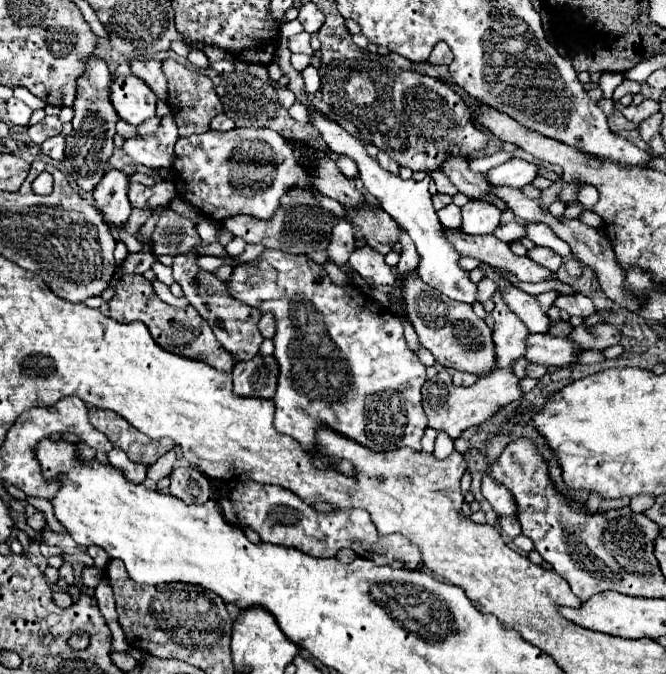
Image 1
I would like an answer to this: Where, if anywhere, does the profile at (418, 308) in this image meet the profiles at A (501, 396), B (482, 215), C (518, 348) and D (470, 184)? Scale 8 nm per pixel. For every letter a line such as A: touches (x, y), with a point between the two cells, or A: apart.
A: touches (487, 372)
B: apart
C: touches (493, 349)
D: apart

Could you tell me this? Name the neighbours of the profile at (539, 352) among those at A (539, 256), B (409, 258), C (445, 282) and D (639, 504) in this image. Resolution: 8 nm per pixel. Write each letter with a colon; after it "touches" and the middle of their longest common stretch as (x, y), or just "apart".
A: apart
B: apart
C: apart
D: apart

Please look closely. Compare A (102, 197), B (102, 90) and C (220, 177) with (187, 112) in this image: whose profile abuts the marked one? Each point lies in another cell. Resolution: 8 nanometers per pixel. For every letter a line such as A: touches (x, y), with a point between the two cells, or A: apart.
A: apart
B: apart
C: touches (194, 134)

